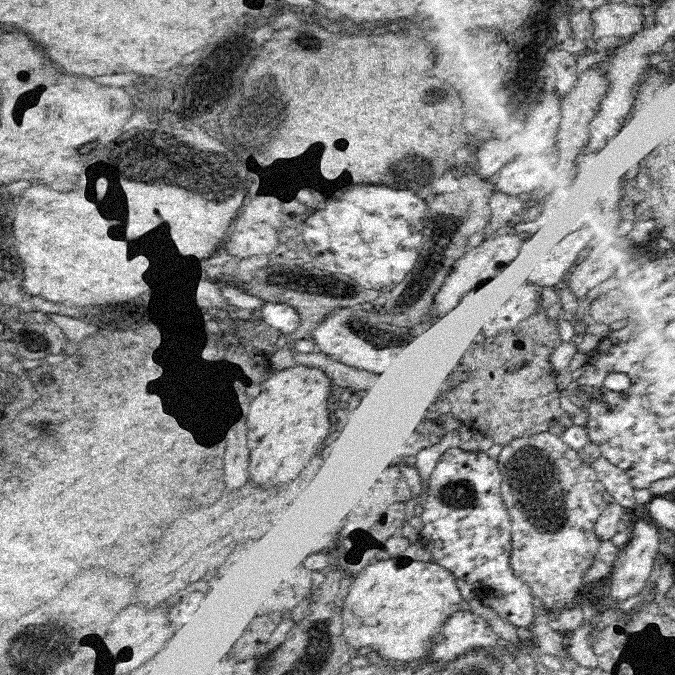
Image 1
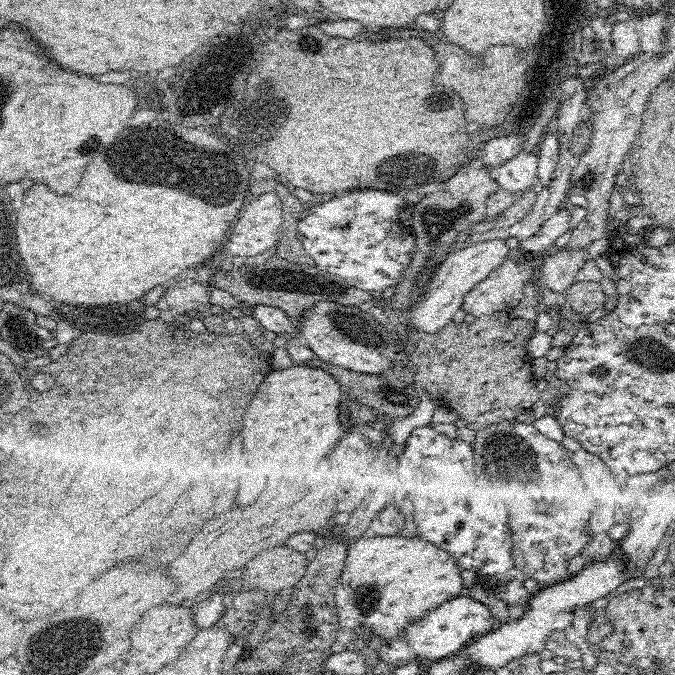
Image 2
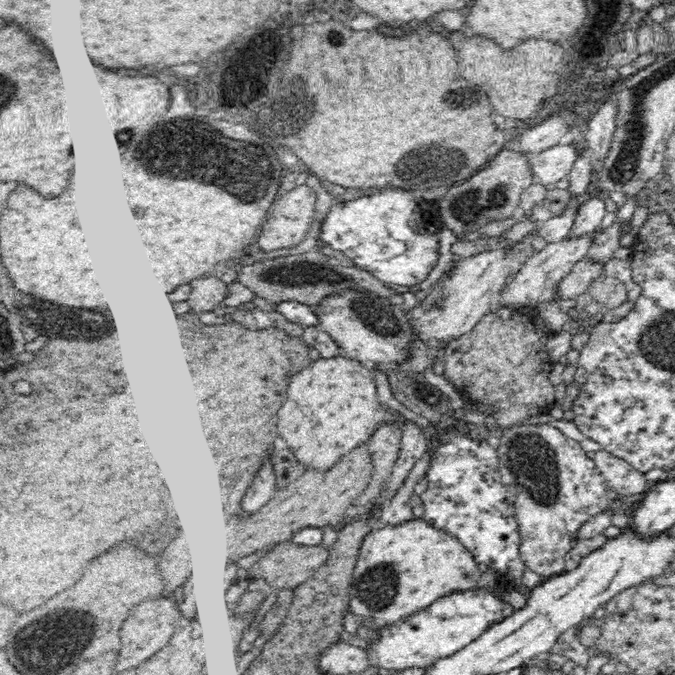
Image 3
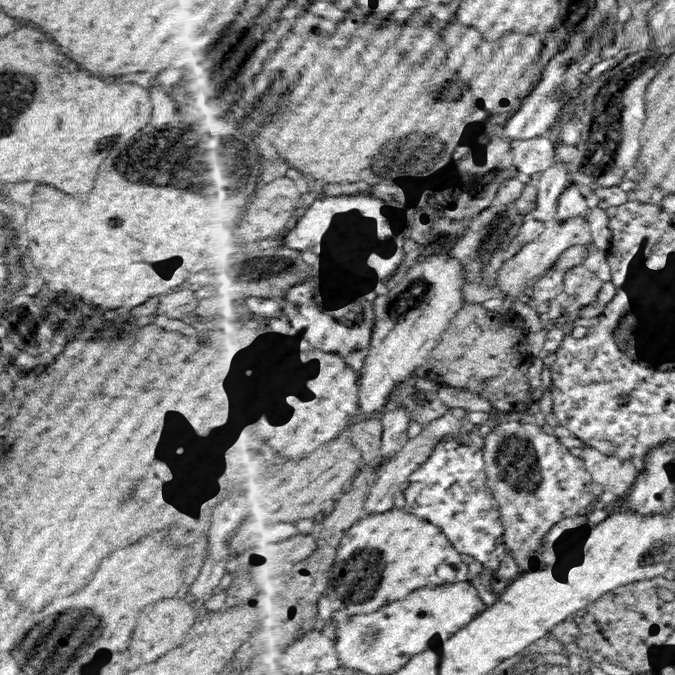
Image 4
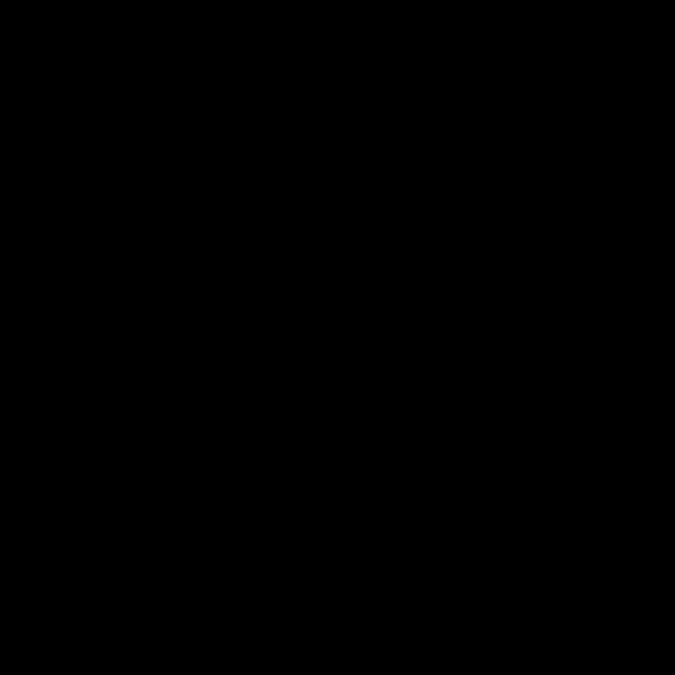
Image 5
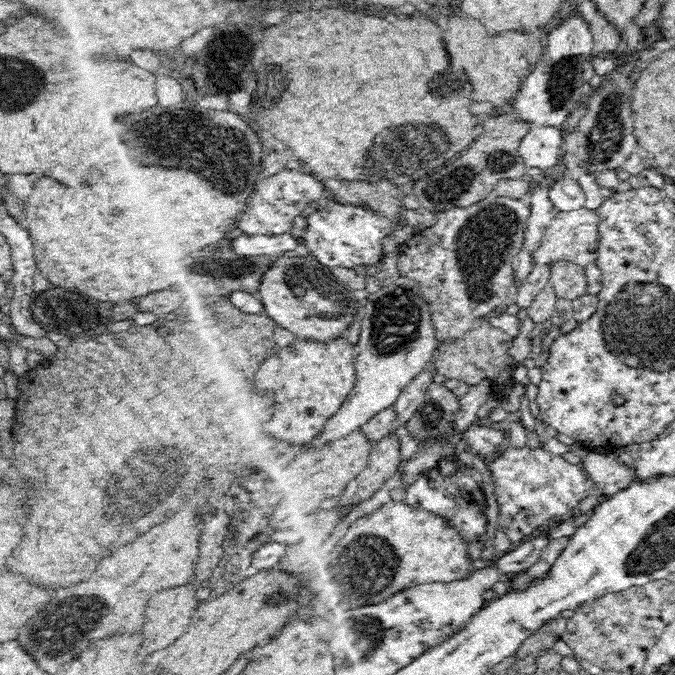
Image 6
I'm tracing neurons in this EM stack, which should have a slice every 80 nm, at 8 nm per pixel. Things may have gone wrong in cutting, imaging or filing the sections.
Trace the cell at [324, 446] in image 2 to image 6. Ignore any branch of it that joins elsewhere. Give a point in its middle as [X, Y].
[309, 381]

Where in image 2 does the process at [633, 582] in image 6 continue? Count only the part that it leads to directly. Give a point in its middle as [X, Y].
[552, 609]

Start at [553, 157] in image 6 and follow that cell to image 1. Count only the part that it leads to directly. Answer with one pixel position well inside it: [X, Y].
[525, 174]

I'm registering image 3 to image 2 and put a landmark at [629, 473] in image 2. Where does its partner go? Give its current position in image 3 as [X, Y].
[650, 470]

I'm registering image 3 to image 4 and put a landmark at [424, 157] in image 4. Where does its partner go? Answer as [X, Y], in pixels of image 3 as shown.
[443, 161]

